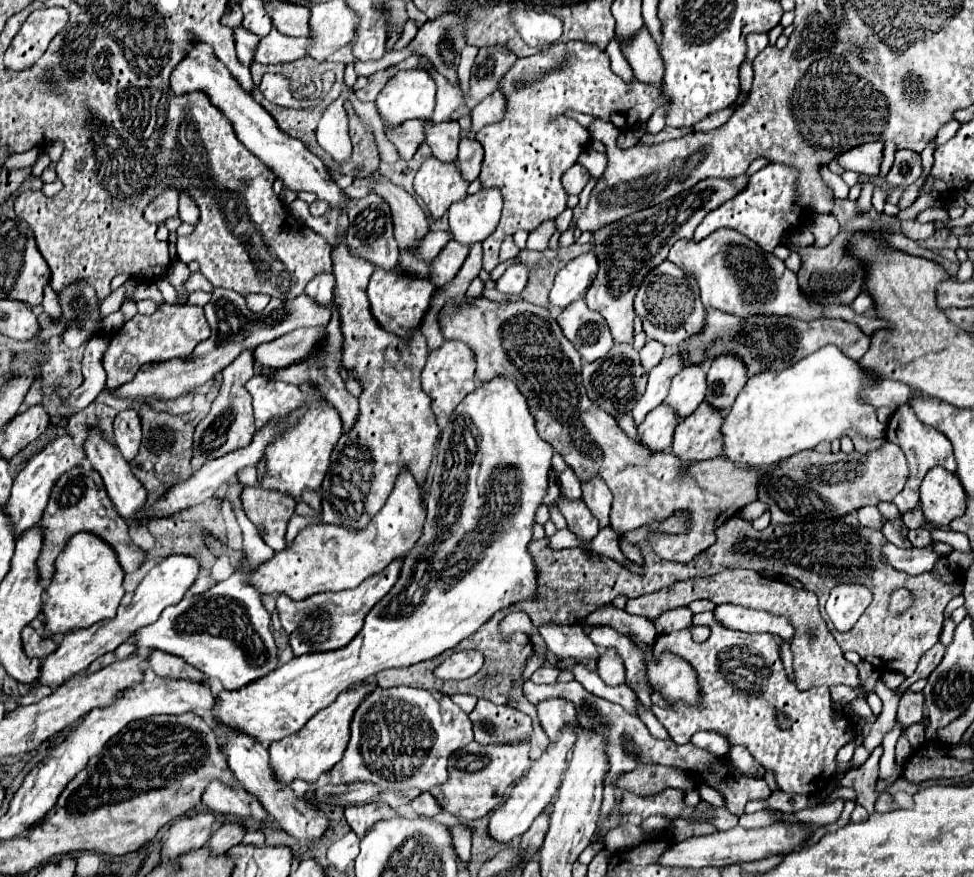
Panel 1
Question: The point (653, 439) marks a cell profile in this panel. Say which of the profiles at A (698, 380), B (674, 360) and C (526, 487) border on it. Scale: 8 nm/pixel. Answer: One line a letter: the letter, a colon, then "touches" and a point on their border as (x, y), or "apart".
A: touches (671, 410)
B: touches (648, 412)
C: apart

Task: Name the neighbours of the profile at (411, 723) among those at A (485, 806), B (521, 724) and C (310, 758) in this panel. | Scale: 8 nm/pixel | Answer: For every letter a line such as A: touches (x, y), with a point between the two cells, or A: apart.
A: touches (448, 764)
B: touches (472, 726)
C: touches (349, 731)

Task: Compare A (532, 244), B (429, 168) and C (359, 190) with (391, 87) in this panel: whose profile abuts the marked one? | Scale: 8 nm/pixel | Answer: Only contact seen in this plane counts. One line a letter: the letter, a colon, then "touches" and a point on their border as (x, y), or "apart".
A: apart
B: apart
C: apart

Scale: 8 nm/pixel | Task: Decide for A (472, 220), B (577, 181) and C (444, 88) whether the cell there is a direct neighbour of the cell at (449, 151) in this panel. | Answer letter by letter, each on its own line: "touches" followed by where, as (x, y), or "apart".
A: apart
B: apart
C: touches (439, 122)

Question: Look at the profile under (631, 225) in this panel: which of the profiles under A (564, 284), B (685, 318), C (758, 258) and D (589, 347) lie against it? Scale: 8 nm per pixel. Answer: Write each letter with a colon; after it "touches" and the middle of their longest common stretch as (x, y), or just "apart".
A: touches (597, 271)
B: touches (641, 283)
C: touches (675, 241)
D: touches (601, 316)

